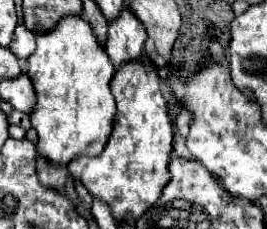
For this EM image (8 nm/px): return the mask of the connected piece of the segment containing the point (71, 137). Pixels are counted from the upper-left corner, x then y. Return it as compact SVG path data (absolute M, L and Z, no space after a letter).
M65 17L57 23L57 27L51 33L37 35L37 49L27 59L27 75L37 95L35 109L31 111L31 125L39 135L39 157L49 161L51 165L69 165L69 161L73 161L79 155L101 155L111 135L111 125L115 117L115 101L109 93L109 81L113 73L115 69L113 63L109 63L109 55L105 53L105 49L101 49L101 45L97 45L89 23L85 23L81 17Z

